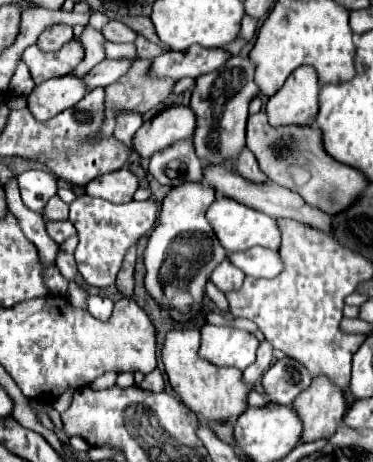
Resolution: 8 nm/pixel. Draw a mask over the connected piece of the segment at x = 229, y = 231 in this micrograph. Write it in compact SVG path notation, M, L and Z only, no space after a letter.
M217 196L213 206L209 206L207 216L209 216L209 222L211 222L221 246L227 252L241 252L251 246L265 246L265 248L277 250L281 246L281 230L279 230L279 224L275 222L275 218L271 218L255 208L249 208L241 202L235 202L233 198Z

